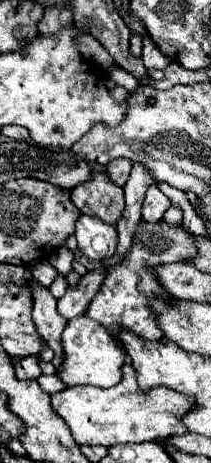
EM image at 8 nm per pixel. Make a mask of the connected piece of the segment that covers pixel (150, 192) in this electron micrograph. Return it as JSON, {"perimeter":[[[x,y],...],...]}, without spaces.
{"perimeter":[[[151,184],[151,188],[147,188],[147,192],[145,192],[143,220],[147,220],[147,222],[159,220],[167,212],[169,206],[171,206],[171,200],[157,188],[157,184]]]}

